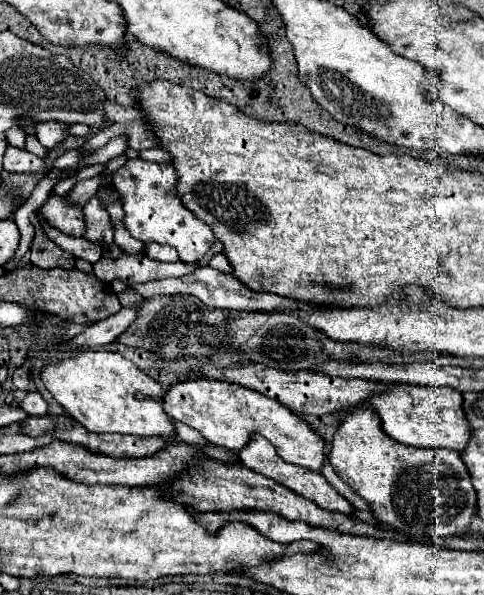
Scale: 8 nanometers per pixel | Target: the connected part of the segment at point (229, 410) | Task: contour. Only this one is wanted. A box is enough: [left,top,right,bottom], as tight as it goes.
[159,378,325,472]

